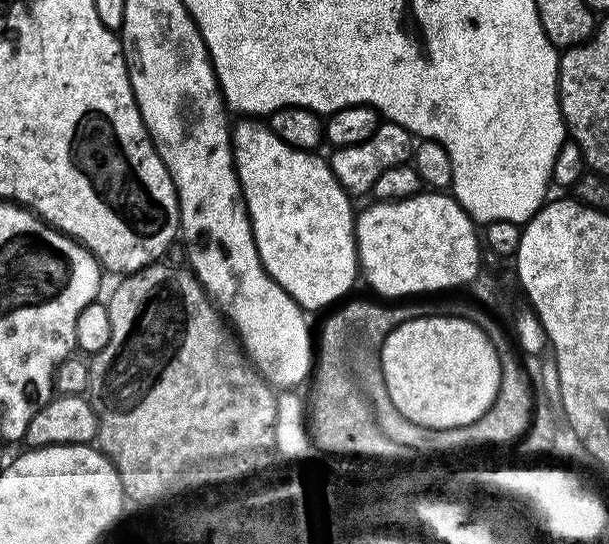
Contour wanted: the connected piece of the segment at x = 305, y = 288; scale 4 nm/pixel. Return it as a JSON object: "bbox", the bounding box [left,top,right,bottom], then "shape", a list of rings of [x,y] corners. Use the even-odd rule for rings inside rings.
{"bbox":[231,119,360,313],"shape":[[[242,119],[231,130],[231,145],[233,147],[234,169],[237,171],[238,182],[241,183],[242,197],[245,199],[246,210],[249,212],[250,225],[253,227],[253,237],[256,243],[257,253],[260,255],[261,263],[265,271],[304,311],[312,313],[328,305],[333,306],[340,297],[345,298],[352,287],[355,279],[358,279],[360,266],[358,263],[358,247],[355,243],[354,222],[356,211],[352,209],[353,200],[349,193],[343,188],[335,173],[331,170],[329,162],[318,157],[319,154],[302,151],[288,146],[263,122],[256,119]]]}

